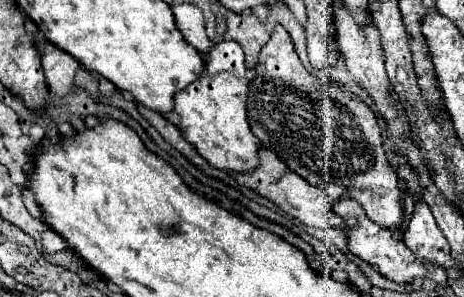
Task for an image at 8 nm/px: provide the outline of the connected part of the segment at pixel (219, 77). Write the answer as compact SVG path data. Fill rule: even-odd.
M225 41L213 45L205 59L205 73L193 81L187 89L179 91L175 95L175 113L179 115L179 125L183 137L195 145L199 155L207 159L213 167L227 171L227 173L249 173L259 167L259 149L261 143L259 139L251 133L249 121L247 121L247 95L249 95L249 81L247 81L247 67L245 67L245 57L235 41Z

